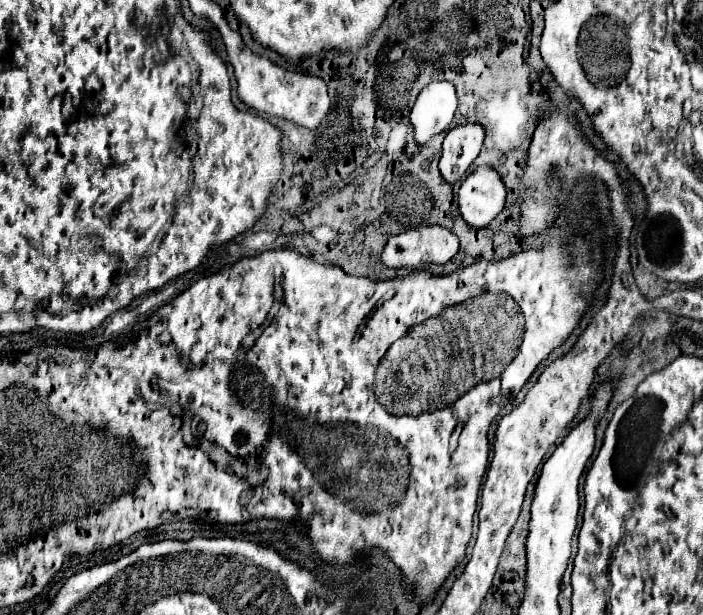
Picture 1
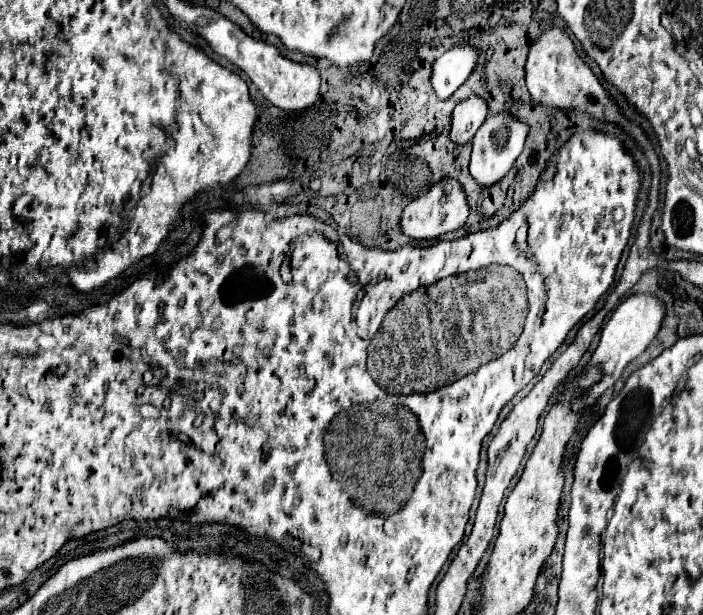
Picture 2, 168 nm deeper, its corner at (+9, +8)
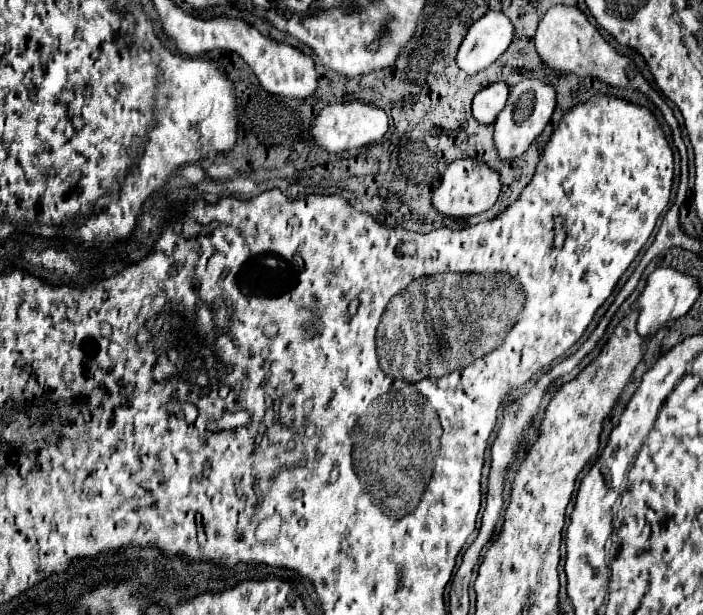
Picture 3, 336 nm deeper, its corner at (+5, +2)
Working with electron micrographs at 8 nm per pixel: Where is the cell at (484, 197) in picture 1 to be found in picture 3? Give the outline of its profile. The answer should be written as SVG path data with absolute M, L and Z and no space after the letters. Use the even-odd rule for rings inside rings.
M524 80L520 84L516 84L510 90L508 102L504 106L504 110L498 114L496 124L494 124L494 150L498 154L500 160L516 160L520 158L528 146L540 136L540 132L544 130L544 126L548 124L552 112L556 106L556 90L554 86L542 82L542 80Z

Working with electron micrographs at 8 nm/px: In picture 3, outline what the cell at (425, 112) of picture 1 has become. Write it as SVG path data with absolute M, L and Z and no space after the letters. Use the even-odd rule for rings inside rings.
M488 12L474 22L456 52L462 74L474 76L496 62L512 42L512 24L502 12Z

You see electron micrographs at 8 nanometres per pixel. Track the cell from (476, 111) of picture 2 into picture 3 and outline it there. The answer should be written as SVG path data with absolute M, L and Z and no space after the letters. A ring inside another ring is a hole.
M504 82L492 84L484 90L480 90L472 100L472 116L478 124L490 126L494 118L500 114L508 98L508 86Z

